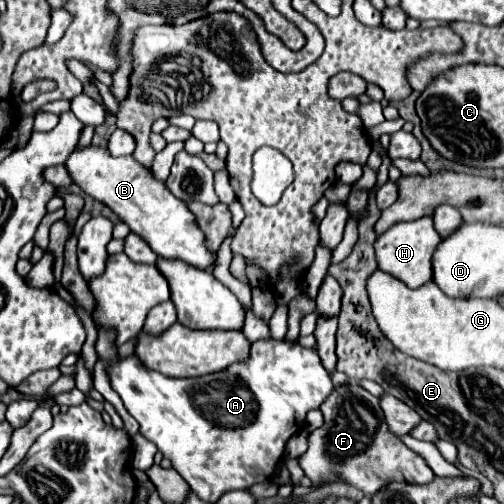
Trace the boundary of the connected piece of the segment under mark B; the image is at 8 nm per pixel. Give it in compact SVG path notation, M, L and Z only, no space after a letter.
M90 144L88 148L76 148L68 156L64 166L70 172L72 182L78 184L82 192L106 204L122 222L130 226L134 234L144 238L158 256L170 260L178 258L196 268L214 266L216 256L206 250L204 234L200 232L200 228L196 228L194 216L188 206L172 196L166 184L162 180L156 180L152 170L136 162L134 156L114 158L110 156L108 148Z

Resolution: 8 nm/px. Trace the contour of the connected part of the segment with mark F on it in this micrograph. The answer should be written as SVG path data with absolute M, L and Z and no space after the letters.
M352 382L350 386L334 388L334 392L328 396L328 402L320 406L322 416L324 416L324 426L314 430L308 438L308 450L298 458L300 468L304 474L312 480L312 486L318 484L318 480L346 480L348 484L360 488L364 494L376 494L384 490L390 482L408 482L408 484L428 484L434 480L434 472L426 464L426 460L412 452L398 436L388 432L388 426L384 424L384 414L378 408L378 398L366 392L364 388L358 386L358 382Z

